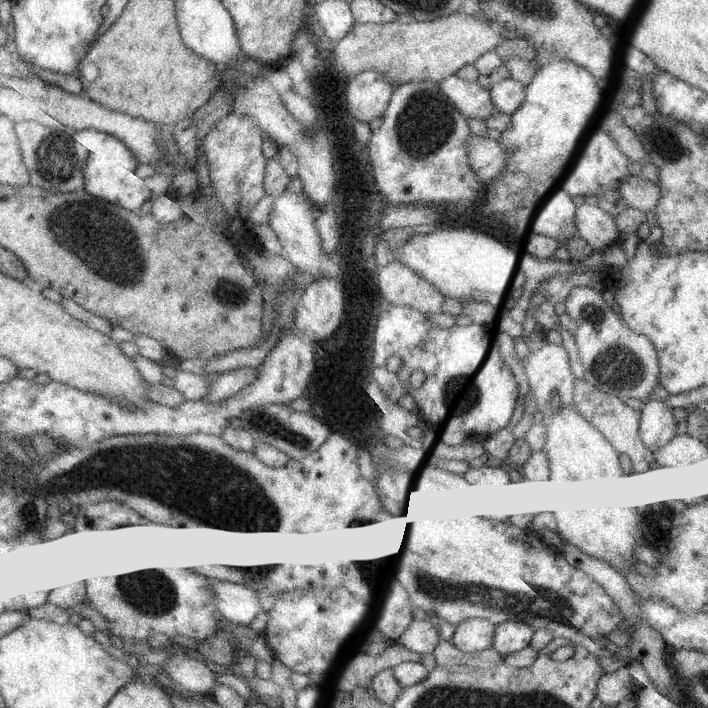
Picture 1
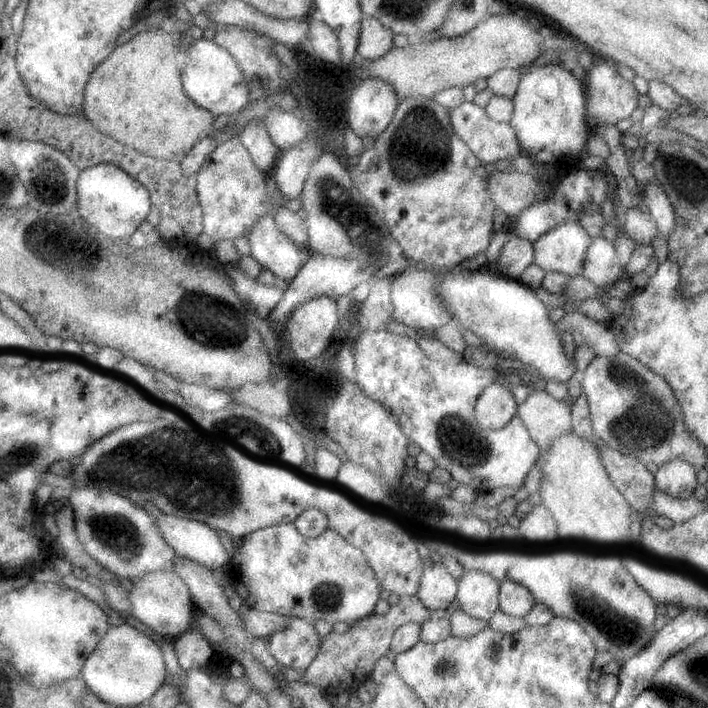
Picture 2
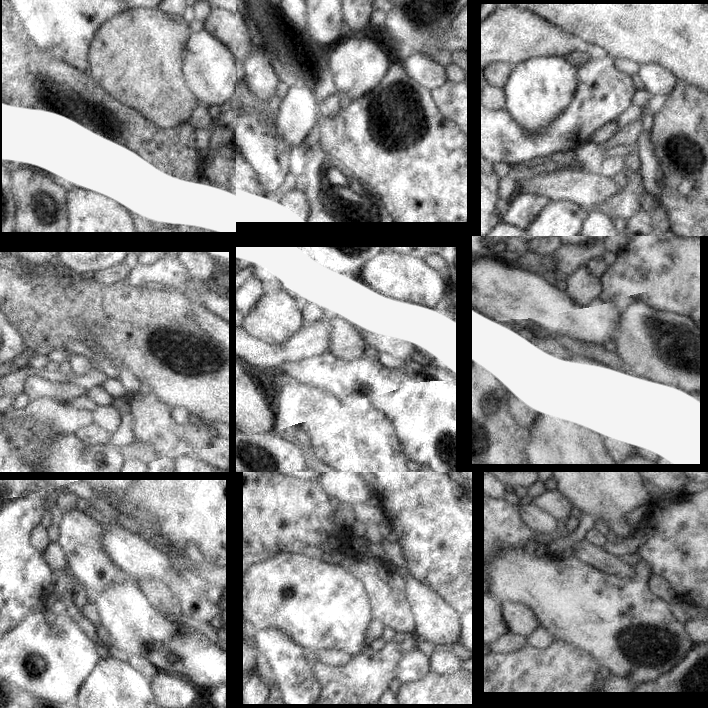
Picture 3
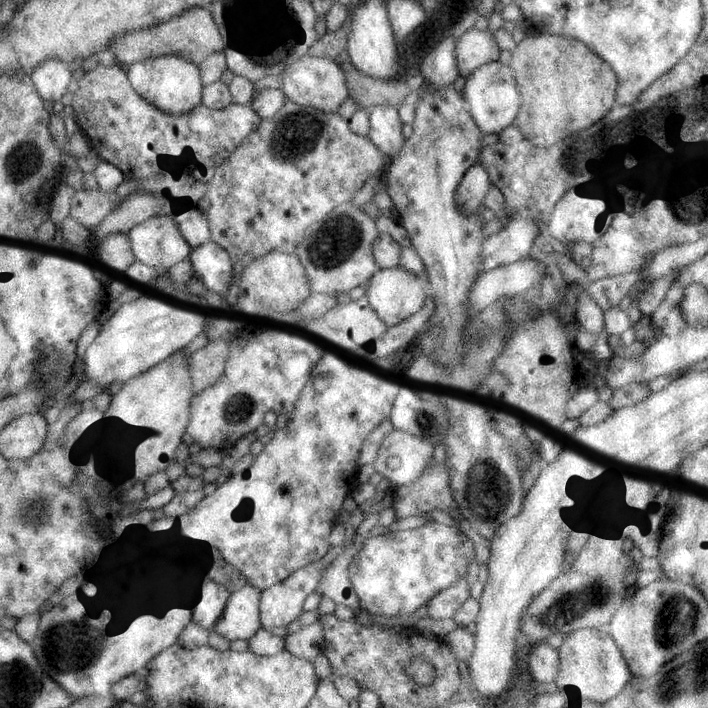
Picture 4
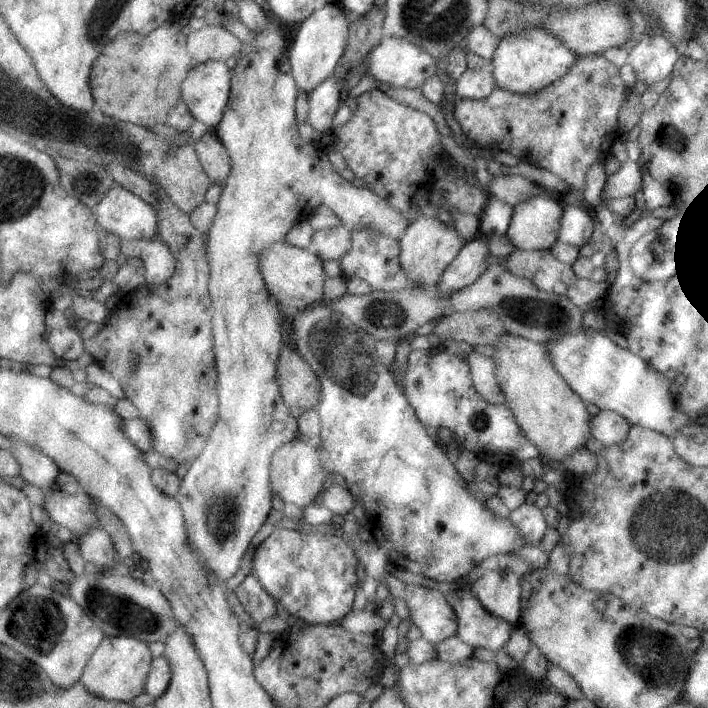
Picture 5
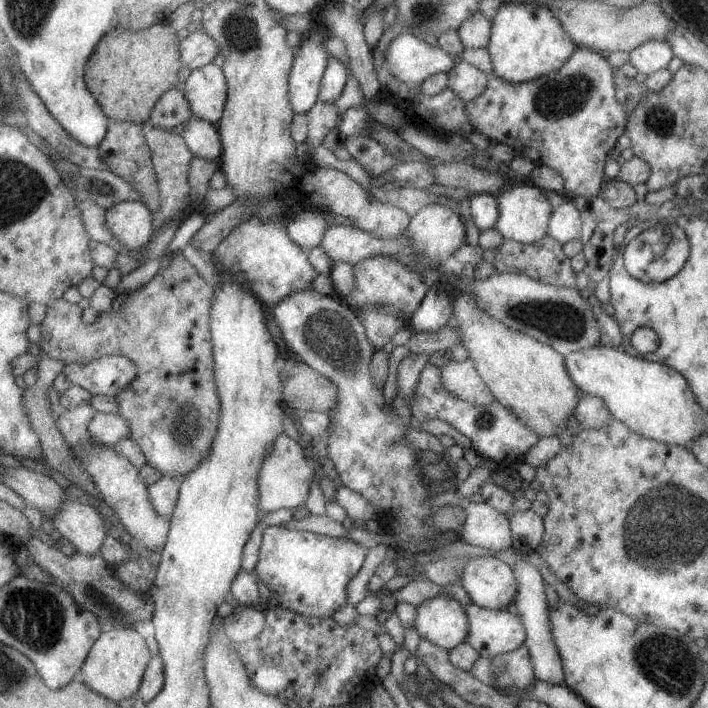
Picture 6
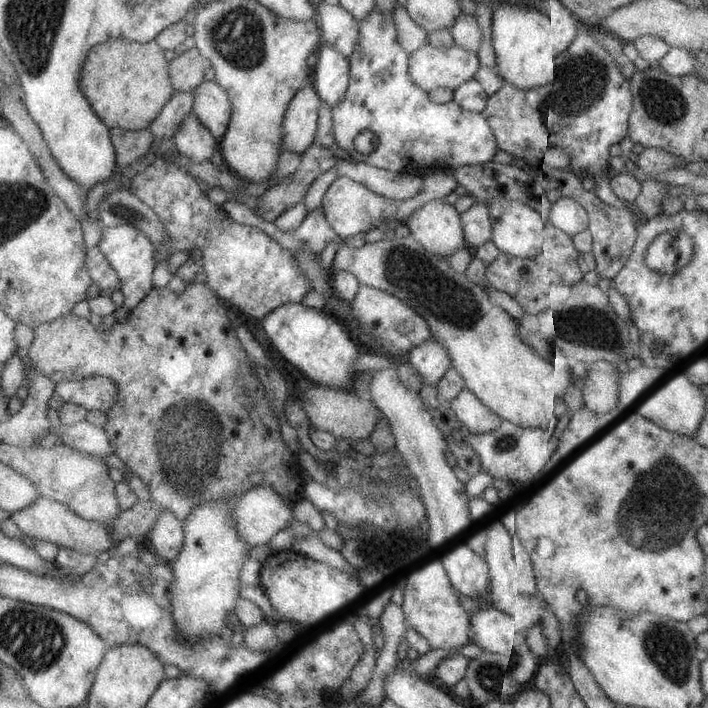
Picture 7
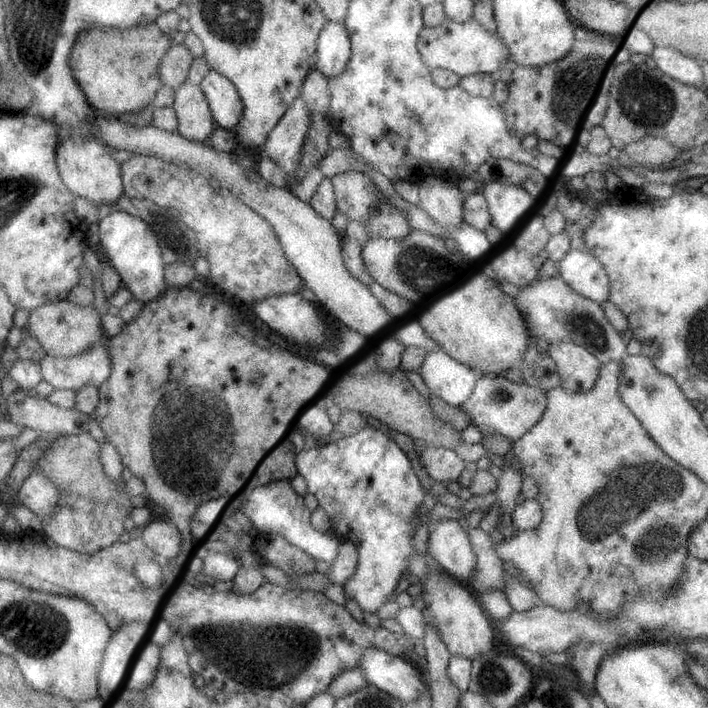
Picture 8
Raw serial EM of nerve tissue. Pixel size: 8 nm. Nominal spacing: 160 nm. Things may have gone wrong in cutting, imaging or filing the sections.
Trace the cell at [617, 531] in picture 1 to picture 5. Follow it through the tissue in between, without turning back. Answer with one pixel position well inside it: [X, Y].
[549, 412]

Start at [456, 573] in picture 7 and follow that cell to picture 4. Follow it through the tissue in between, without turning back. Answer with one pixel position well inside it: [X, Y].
[212, 598]

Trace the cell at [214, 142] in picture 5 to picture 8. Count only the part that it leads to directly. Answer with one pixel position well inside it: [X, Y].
[197, 122]

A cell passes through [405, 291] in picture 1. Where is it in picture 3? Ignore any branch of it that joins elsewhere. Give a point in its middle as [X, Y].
[400, 277]

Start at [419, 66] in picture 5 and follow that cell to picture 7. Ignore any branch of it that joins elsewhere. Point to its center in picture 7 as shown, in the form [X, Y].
[429, 68]

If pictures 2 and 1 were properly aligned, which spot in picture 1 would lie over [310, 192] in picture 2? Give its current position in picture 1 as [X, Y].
[310, 155]

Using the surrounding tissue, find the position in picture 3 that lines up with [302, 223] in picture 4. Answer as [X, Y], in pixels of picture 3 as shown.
[383, 193]

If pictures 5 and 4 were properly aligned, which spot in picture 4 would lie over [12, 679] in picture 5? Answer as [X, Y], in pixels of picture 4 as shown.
[699, 670]

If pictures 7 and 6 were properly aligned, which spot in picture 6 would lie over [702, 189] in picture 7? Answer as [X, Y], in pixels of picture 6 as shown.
[691, 189]

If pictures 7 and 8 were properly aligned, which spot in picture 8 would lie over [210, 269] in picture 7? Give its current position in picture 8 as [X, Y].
[216, 260]

